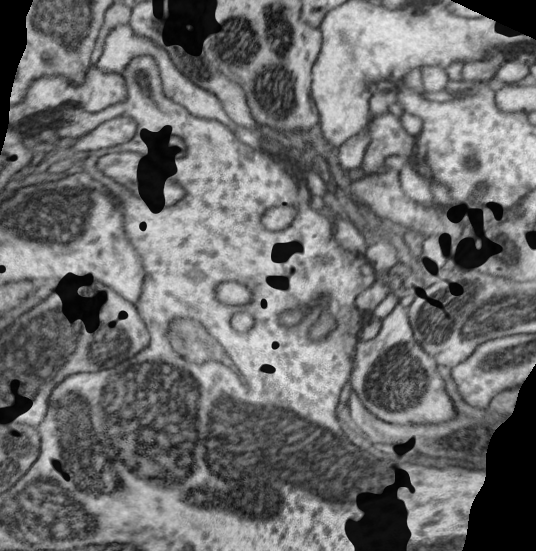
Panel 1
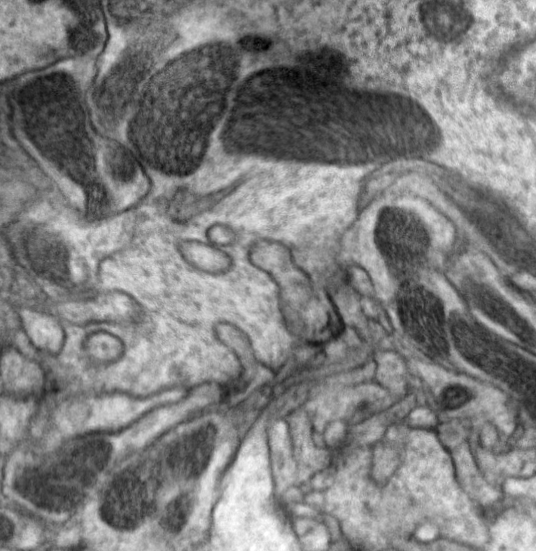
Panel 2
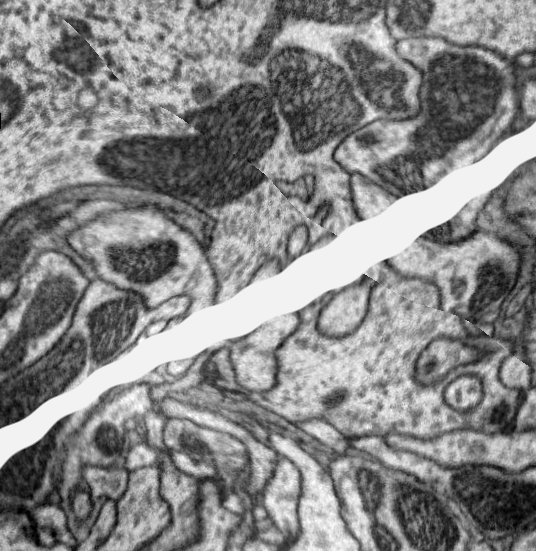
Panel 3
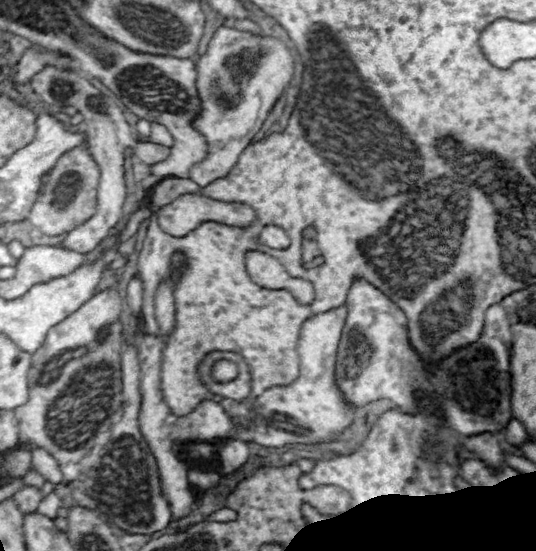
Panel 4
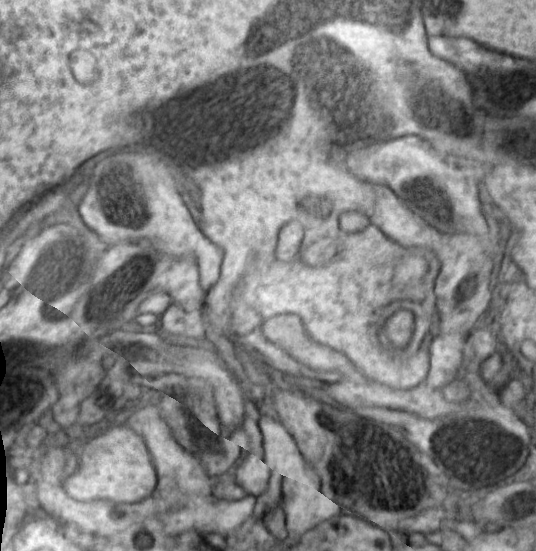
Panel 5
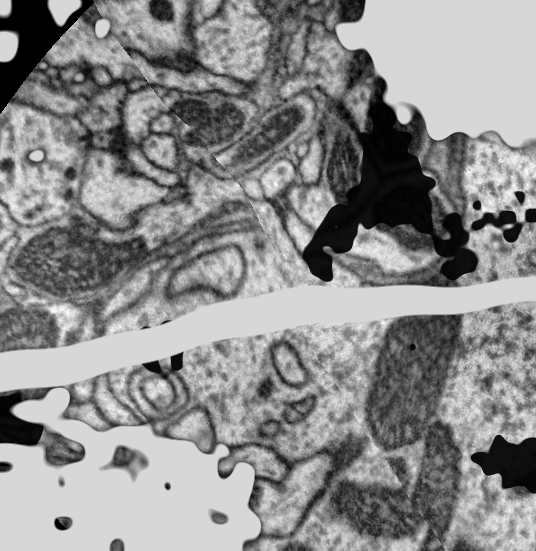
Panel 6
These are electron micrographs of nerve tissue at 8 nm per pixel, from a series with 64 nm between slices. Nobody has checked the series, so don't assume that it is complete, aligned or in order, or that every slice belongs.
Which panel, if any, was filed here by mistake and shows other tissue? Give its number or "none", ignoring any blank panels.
none

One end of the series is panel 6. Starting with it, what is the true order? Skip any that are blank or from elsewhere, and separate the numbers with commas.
6, 5, 4, 3, 2, 1

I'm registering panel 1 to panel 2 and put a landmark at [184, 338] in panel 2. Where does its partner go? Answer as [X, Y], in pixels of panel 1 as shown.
[239, 191]

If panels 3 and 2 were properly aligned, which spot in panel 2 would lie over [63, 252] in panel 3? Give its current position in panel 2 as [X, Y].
[460, 243]

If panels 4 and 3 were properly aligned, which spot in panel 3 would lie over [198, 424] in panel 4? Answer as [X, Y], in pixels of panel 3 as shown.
[467, 404]

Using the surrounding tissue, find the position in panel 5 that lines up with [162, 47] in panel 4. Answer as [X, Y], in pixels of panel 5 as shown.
[77, 274]

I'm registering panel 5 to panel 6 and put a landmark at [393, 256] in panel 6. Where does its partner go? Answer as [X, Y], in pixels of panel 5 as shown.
[165, 183]

